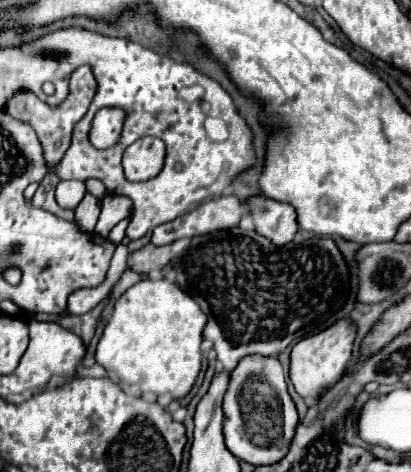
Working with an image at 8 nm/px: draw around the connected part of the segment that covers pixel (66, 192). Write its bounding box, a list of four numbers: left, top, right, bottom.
[56,181,84,205]

